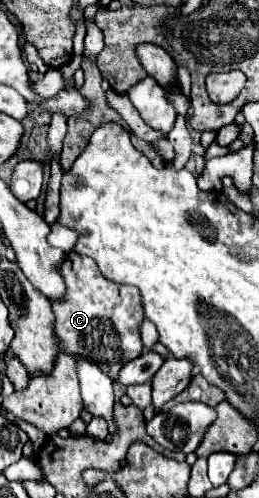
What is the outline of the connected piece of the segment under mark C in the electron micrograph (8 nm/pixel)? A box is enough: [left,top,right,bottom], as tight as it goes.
[51,251,145,379]

